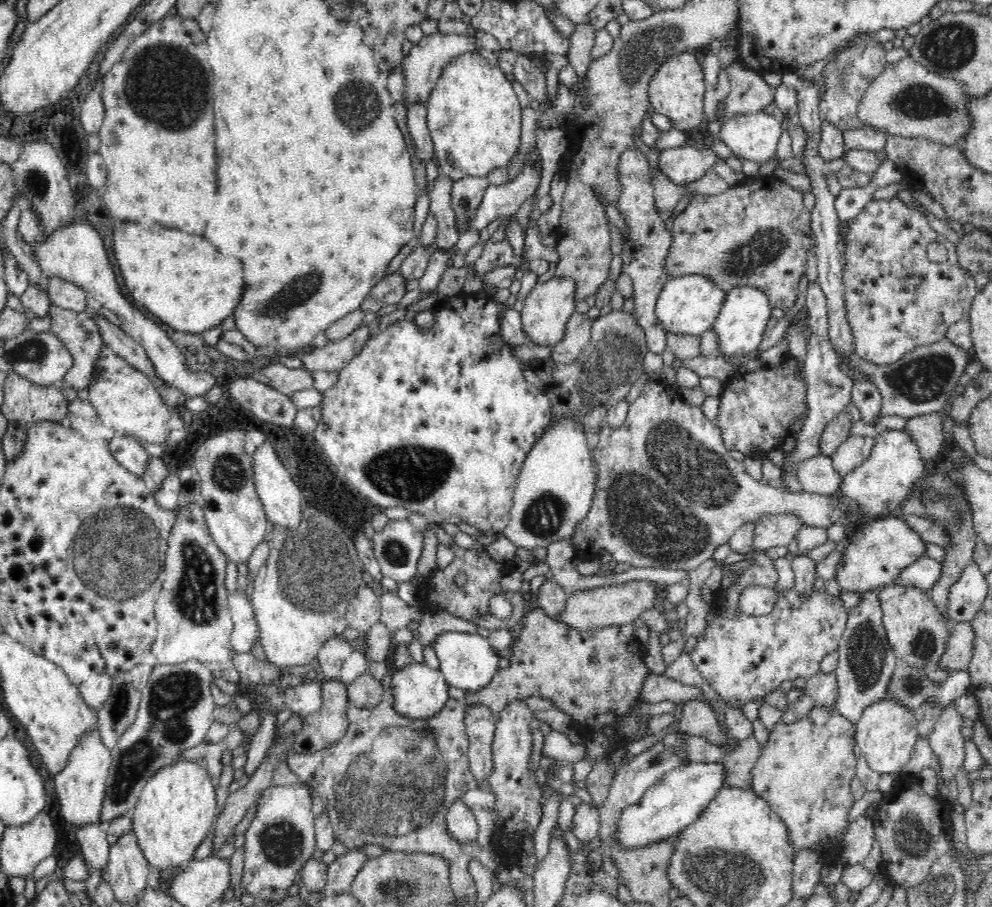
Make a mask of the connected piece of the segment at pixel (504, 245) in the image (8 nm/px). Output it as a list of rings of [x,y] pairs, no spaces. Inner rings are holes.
[[[488,240],[484,243],[481,256],[474,262],[474,269],[477,275],[484,276],[499,266],[518,267],[521,264],[521,259],[516,258],[508,240],[500,240],[500,242]]]

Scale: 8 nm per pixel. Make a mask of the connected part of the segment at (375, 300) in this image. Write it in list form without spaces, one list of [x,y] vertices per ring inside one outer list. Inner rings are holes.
[[[399,270],[393,275],[387,275],[374,285],[368,296],[361,302],[360,308],[364,312],[377,312],[384,306],[398,304],[406,291],[406,280]]]

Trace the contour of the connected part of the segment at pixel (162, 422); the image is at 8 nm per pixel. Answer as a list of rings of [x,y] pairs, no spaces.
[[[109,351],[98,356],[94,362],[94,377],[87,387],[88,403],[108,428],[150,444],[160,444],[168,438],[171,411],[164,404],[161,394],[144,372],[128,364],[117,353]]]

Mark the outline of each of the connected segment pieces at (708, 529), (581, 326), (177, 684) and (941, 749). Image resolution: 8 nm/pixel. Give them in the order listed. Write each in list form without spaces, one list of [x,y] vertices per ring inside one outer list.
[[[648,381],[635,401],[632,404],[630,403],[630,410],[628,410],[622,426],[610,427],[608,424],[603,424],[599,430],[599,441],[595,445],[594,450],[592,450],[591,458],[594,459],[596,474],[594,497],[591,502],[590,511],[578,525],[574,526],[575,534],[571,537],[572,541],[574,541],[576,552],[580,555],[580,559],[599,558],[599,552],[606,551],[612,555],[616,562],[628,562],[628,564],[636,568],[664,568],[664,570],[689,571],[698,568],[704,560],[712,559],[715,550],[729,543],[740,526],[758,522],[767,515],[792,513],[792,515],[798,515],[802,519],[804,526],[817,526],[818,528],[826,529],[834,524],[844,525],[845,522],[847,524],[853,518],[851,516],[853,508],[850,508],[850,512],[848,512],[847,508],[840,507],[836,503],[834,495],[812,494],[806,491],[803,491],[802,494],[794,494],[794,492],[783,490],[782,487],[772,488],[764,480],[754,480],[752,476],[746,473],[742,461],[730,457],[729,450],[726,449],[724,439],[722,439],[722,431],[719,430],[715,421],[708,419],[704,415],[701,405],[686,403],[679,394],[678,388],[675,389],[666,383]]]
[[[574,312],[568,318],[566,324],[566,334],[558,344],[551,347],[551,357],[553,365],[571,366],[585,350],[590,342],[591,320],[584,313]]]
[[[187,660],[182,664],[158,664],[153,668],[143,688],[134,722],[111,750],[111,767],[100,822],[110,822],[128,814],[151,776],[166,765],[174,765],[186,748],[194,748],[206,738],[214,722],[212,711],[215,705],[211,686],[216,675],[198,660]]]
[[[950,703],[944,708],[927,737],[934,755],[940,761],[936,771],[937,778],[942,781],[954,777],[965,760],[965,738],[960,731],[962,718],[954,703]]]

